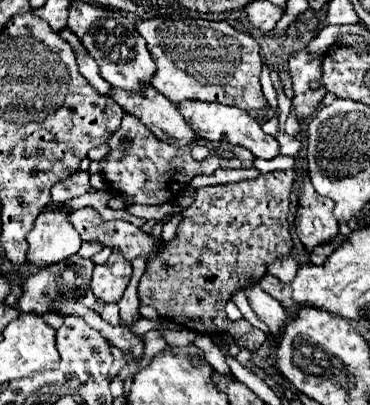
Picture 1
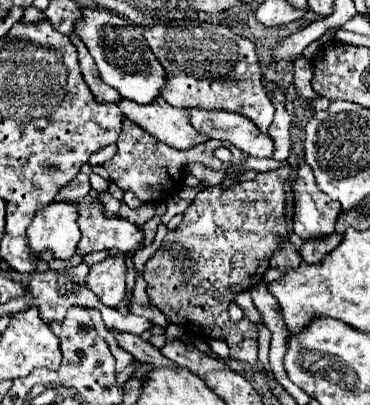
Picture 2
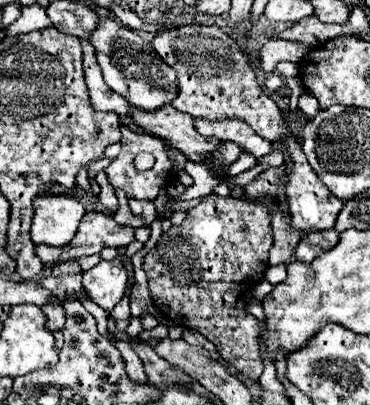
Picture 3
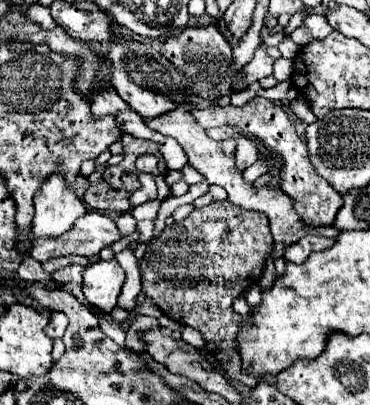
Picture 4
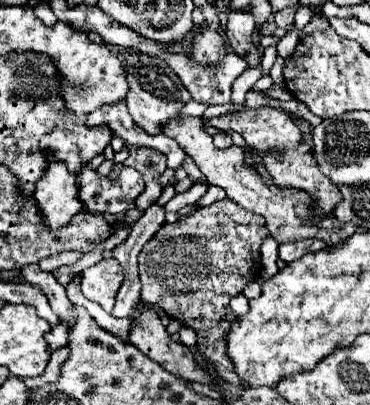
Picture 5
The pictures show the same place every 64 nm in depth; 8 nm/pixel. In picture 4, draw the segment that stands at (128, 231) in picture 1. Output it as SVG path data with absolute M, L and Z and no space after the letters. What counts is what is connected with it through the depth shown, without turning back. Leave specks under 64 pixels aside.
M88 210L72 228L60 236L60 240L40 240L28 232L28 238L32 242L32 248L28 250L28 256L36 258L38 262L46 262L50 258L80 254L80 256L94 256L102 248L112 246L116 240L120 240L118 228L114 220L108 216Z

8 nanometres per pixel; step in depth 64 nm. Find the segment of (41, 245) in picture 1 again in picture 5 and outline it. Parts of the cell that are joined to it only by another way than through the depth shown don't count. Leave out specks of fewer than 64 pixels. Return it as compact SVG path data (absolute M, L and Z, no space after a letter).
M48 162L48 172L44 172L44 178L36 182L34 194L50 228L66 226L72 216L84 210L78 200L76 182L76 174L68 172L66 164L60 162Z

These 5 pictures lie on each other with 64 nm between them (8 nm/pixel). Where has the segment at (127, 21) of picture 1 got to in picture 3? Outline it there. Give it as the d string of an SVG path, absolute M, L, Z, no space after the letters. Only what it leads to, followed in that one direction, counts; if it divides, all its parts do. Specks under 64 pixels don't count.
M100 18L100 28L92 32L90 44L94 46L98 54L98 64L102 68L106 84L120 96L124 96L132 106L140 110L156 110L164 104L172 104L176 98L176 70L172 70L156 50L152 50L152 44L142 34L132 32L130 28L124 28L112 18Z

